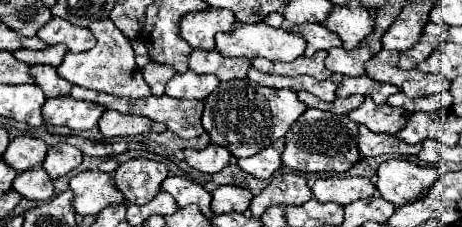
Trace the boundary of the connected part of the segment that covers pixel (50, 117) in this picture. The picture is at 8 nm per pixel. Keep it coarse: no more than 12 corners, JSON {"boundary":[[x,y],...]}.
{"boundary":[[72,97],[46,99],[48,125],[92,129],[106,109]]}

